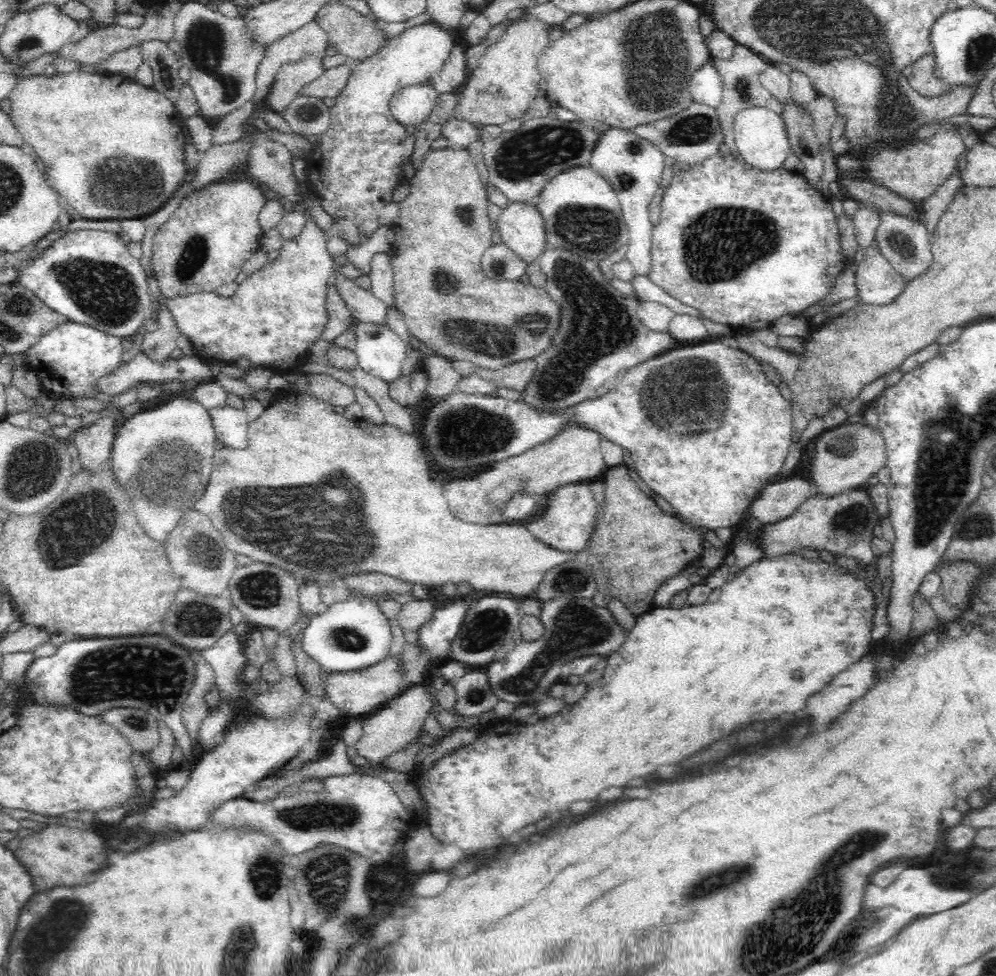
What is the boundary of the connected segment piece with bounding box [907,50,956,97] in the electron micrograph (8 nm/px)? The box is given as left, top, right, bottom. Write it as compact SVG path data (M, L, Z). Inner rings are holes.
M932 50L918 58L912 64L911 75L907 76L909 85L926 97L939 97L950 94L956 84L941 76L940 60Z

